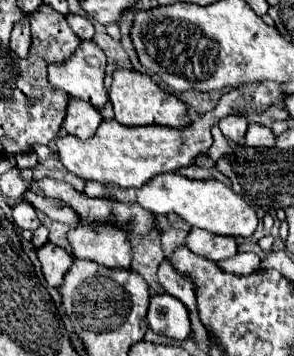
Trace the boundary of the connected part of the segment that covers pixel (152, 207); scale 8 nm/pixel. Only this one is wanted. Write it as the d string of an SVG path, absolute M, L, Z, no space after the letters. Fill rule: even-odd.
M180 172L172 174L160 174L148 180L142 188L118 188L112 185L102 184L96 181L88 181L83 192L90 197L112 196L120 202L138 202L140 206L148 208L156 216L164 214L178 214L188 224L196 228L204 228L212 234L220 236L252 236L258 226L256 212L246 204L242 196L238 196L232 188L218 180L190 180L182 176Z

